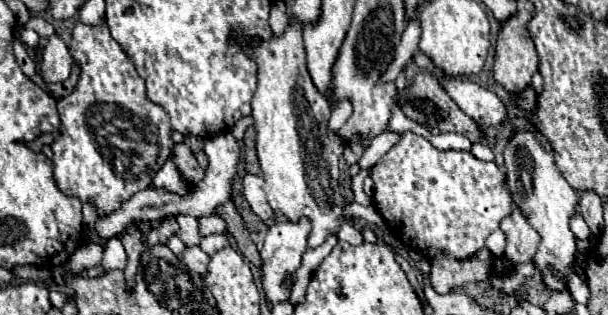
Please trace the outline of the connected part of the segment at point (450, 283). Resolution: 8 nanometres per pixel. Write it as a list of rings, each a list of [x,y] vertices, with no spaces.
[[[482,250],[472,260],[452,260],[444,254],[438,254],[436,260],[430,262],[430,284],[438,294],[448,294],[454,288],[460,288],[468,282],[482,282],[488,278],[488,264],[490,264],[490,252]]]

